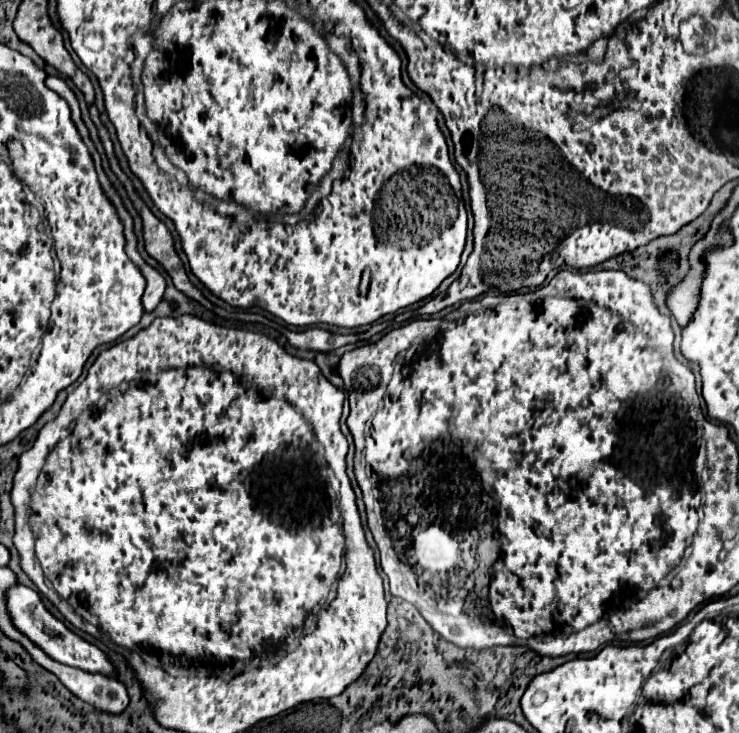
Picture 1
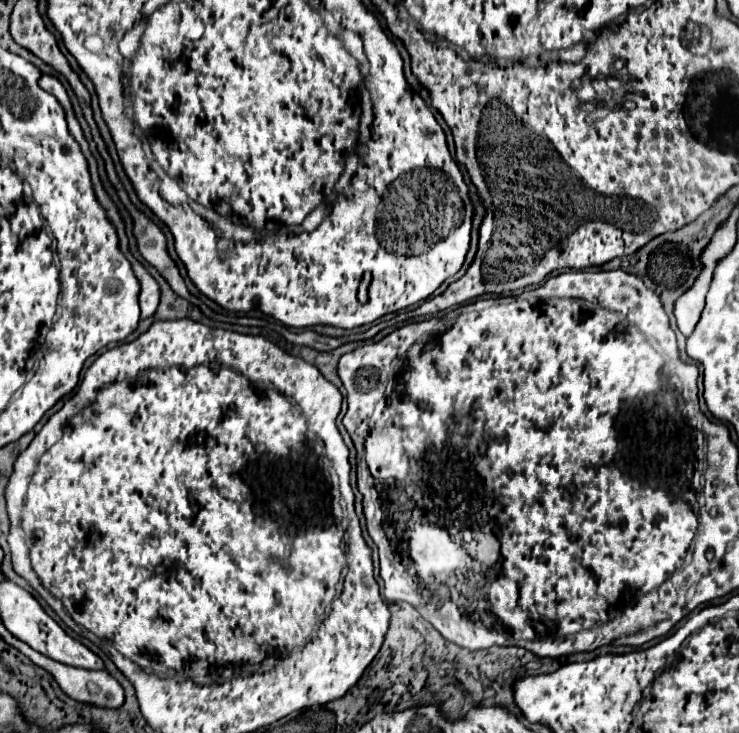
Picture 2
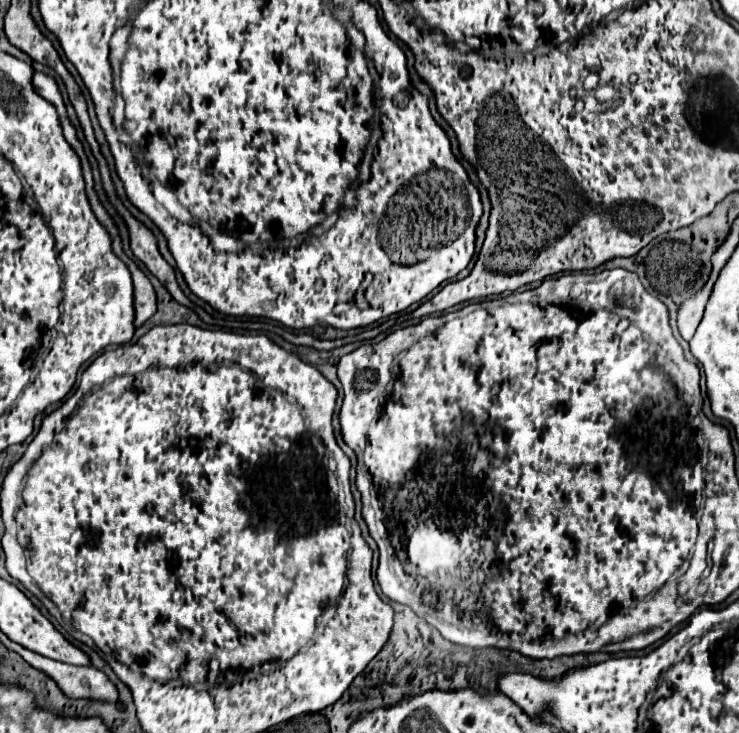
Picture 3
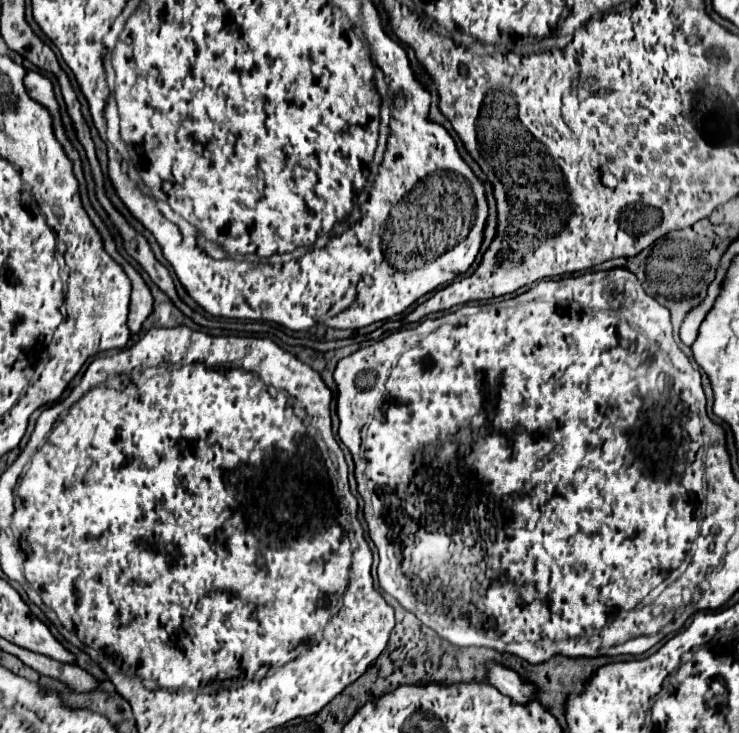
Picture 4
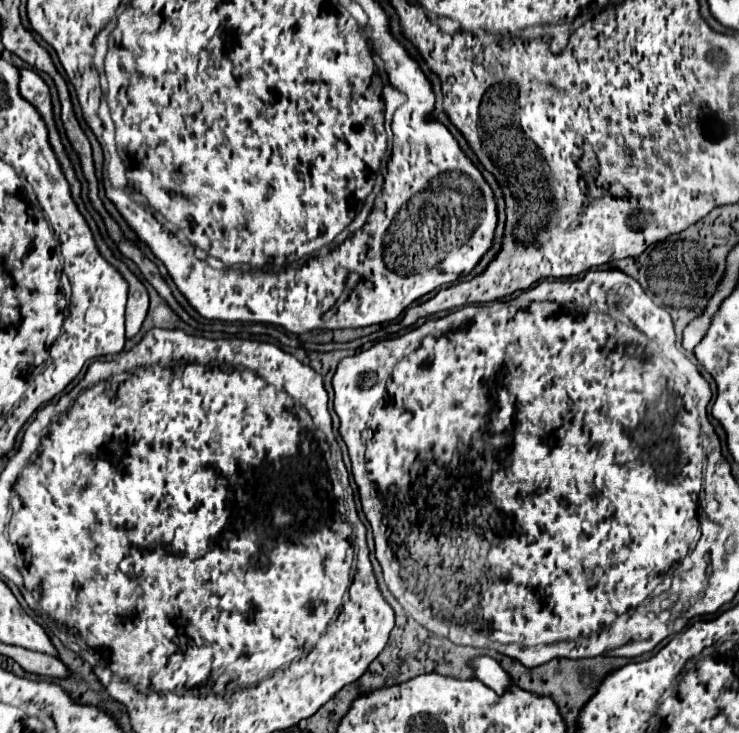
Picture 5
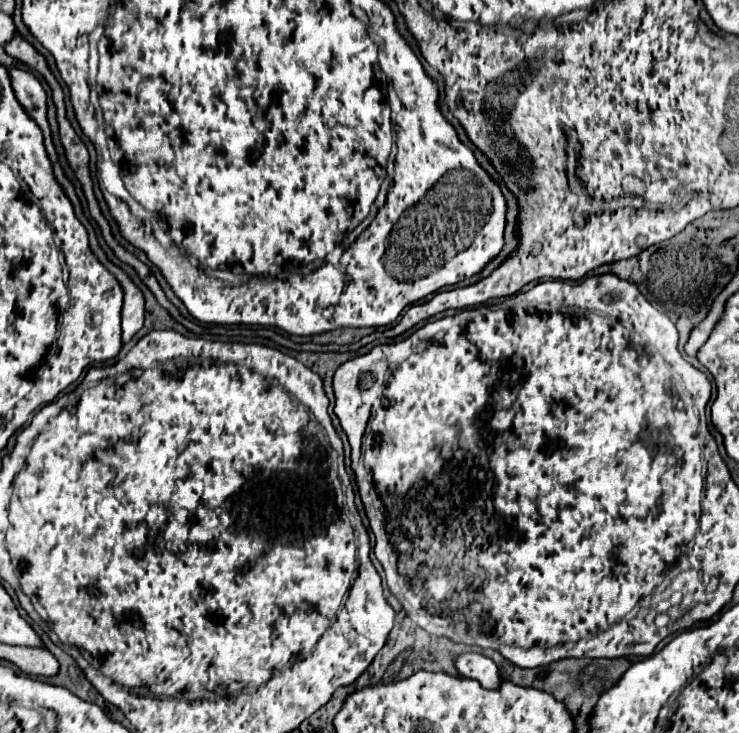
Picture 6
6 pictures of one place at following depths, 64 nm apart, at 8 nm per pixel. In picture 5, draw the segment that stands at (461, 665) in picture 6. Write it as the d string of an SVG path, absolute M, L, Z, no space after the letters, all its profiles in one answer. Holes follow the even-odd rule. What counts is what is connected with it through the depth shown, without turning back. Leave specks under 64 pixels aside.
M478 656L476 660L468 662L474 670L474 676L486 684L488 688L496 690L496 694L504 694L504 690L510 686L510 676L500 668L500 664L490 656Z

